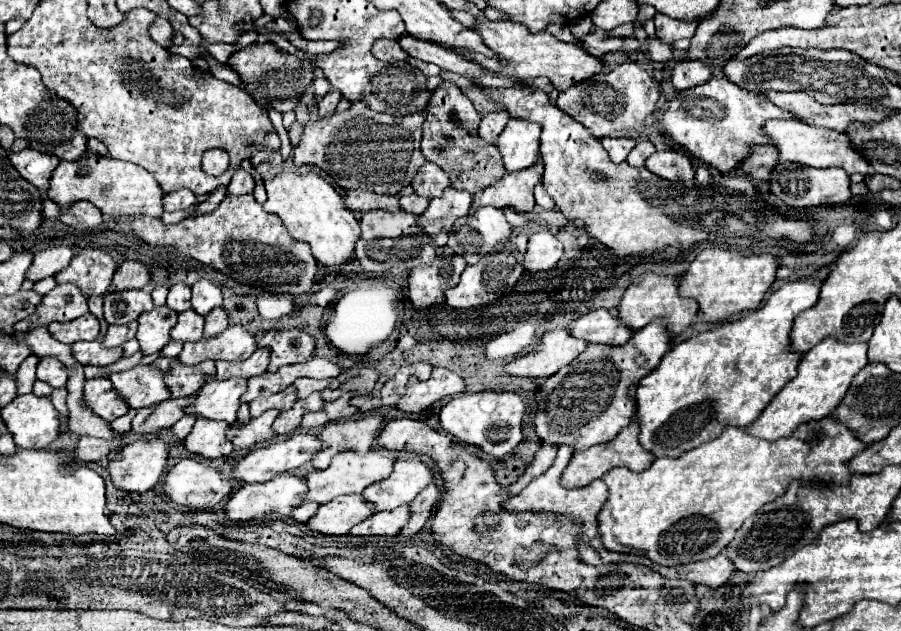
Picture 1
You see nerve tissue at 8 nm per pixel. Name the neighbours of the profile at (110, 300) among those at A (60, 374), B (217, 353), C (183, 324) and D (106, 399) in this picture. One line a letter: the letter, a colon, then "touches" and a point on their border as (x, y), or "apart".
A: apart
B: apart
C: apart
D: apart

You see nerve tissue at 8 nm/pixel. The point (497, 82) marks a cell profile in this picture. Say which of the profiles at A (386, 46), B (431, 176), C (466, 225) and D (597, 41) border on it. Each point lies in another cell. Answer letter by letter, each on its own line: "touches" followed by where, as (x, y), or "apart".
A: touches (402, 48)
B: apart
C: apart
D: apart

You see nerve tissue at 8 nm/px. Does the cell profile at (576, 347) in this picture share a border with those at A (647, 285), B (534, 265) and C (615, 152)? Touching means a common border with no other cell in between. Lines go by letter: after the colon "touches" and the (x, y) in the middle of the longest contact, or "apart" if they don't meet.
A: apart
B: apart
C: apart

